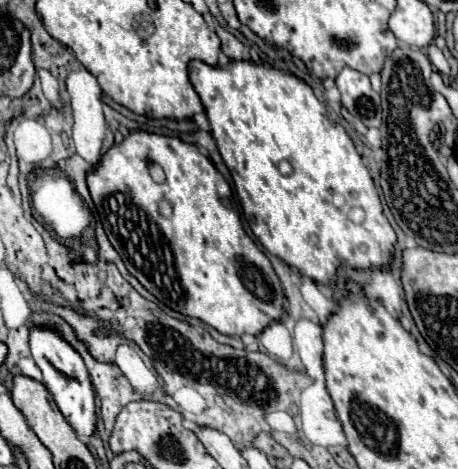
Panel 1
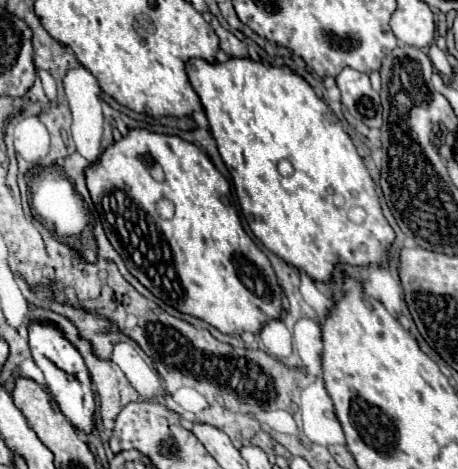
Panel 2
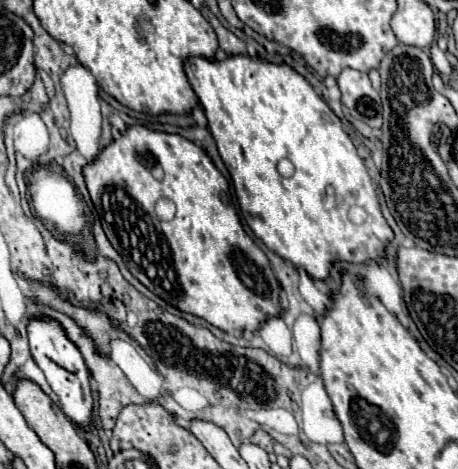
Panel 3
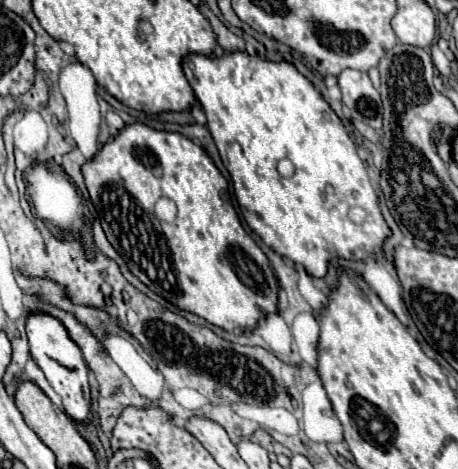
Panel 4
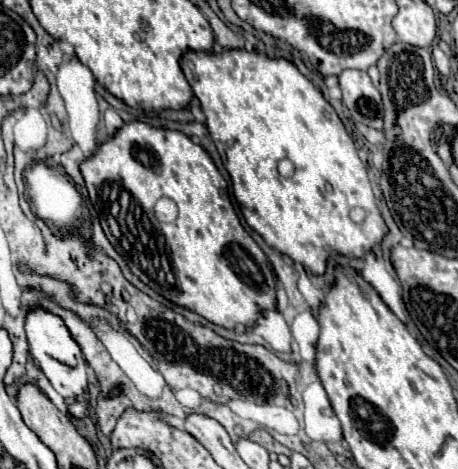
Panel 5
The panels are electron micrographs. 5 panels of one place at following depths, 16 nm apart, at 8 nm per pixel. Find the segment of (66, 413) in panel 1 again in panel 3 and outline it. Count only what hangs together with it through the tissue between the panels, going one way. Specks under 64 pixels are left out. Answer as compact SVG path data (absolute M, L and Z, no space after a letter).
M50 318L30 320L28 322L28 338L30 338L32 358L44 372L46 382L50 384L52 392L58 396L62 412L76 428L88 432L92 426L94 400L92 400L92 390L90 390L90 374L84 364L84 358L80 356L80 350L66 338L66 332L60 328L60 324Z

